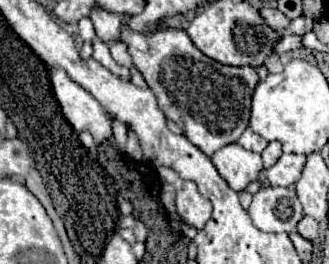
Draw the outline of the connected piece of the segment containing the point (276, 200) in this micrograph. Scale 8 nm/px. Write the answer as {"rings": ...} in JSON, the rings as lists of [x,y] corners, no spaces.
{"rings":[[[265,186],[253,194],[249,216],[263,232],[291,232],[303,218],[295,190],[277,186]]]}

